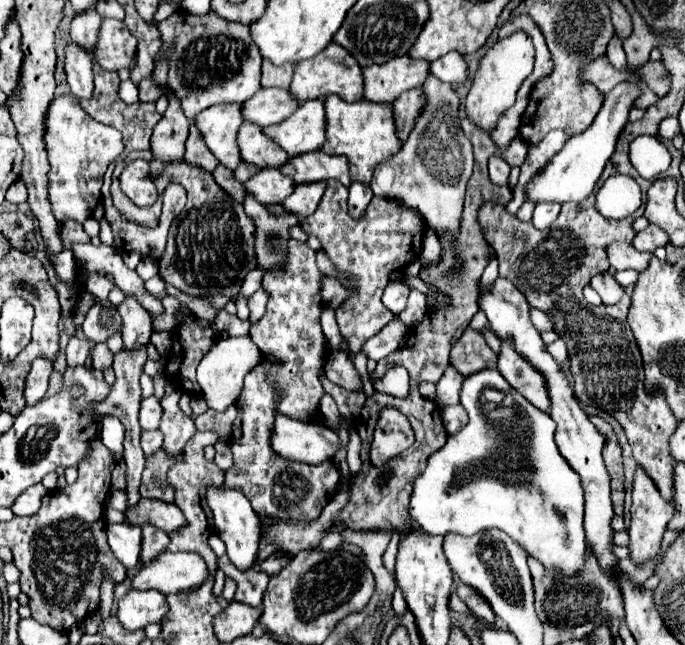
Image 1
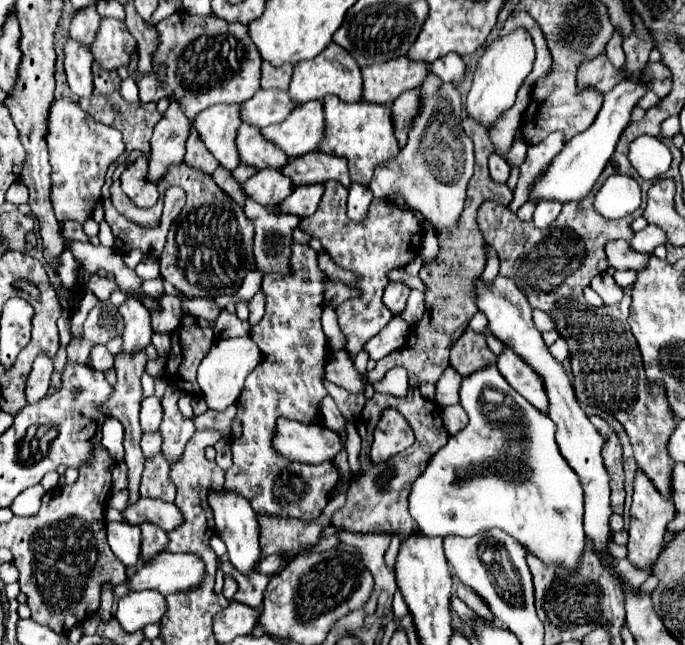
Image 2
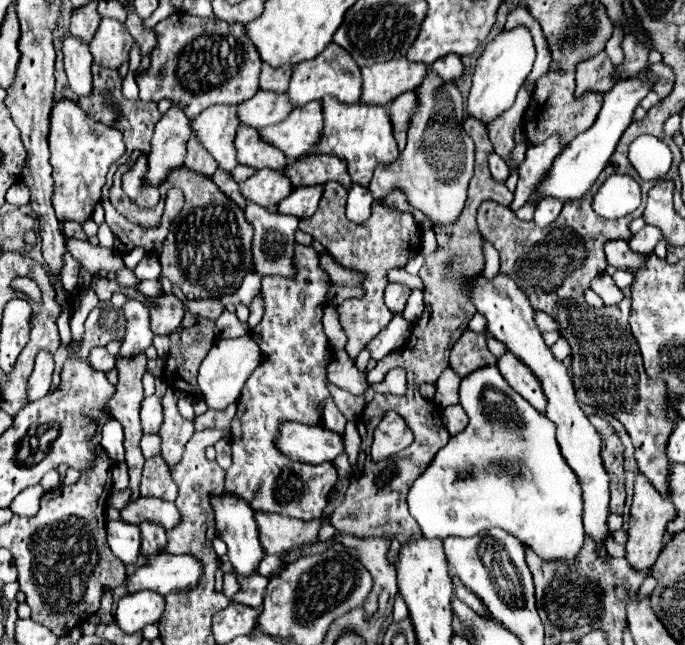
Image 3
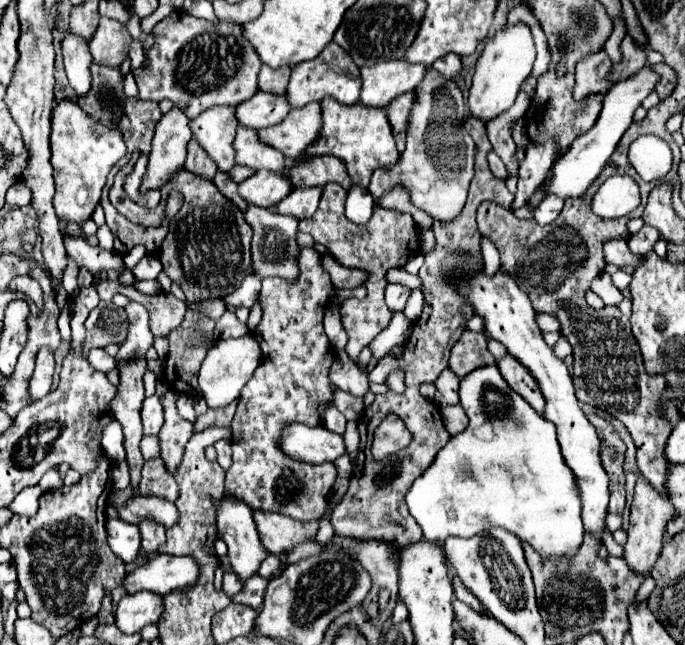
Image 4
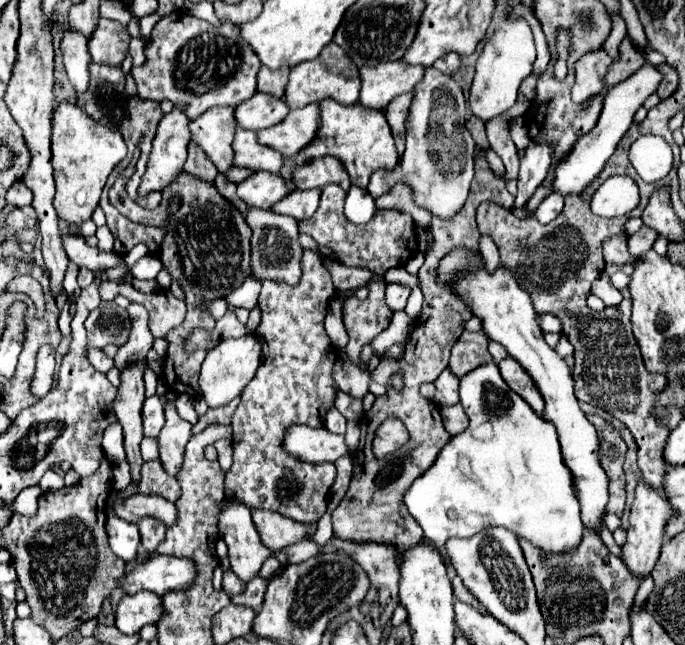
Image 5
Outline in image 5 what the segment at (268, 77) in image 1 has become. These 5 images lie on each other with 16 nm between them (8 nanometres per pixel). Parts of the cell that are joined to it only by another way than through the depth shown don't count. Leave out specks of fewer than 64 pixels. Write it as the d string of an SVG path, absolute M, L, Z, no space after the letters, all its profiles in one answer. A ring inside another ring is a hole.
M262 66L258 74L258 92L268 92L272 96L284 96L286 86L288 86L288 76L290 76L290 68L270 70L268 66Z

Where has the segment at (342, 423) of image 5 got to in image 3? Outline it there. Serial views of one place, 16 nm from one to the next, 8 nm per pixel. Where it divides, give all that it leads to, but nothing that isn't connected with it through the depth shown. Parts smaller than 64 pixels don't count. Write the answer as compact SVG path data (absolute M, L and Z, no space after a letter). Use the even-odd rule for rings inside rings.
M326 398L322 402L322 414L324 414L324 426L342 434L344 432L344 426L346 426L346 418L340 414L340 410L336 408L334 400L332 398Z

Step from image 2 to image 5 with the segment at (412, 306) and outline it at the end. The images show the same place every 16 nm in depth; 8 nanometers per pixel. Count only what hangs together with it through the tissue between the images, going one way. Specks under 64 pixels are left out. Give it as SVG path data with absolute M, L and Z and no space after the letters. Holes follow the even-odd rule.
M414 288L414 290L412 290L404 312L406 312L406 316L410 316L412 320L416 320L416 318L420 316L420 312L422 312L422 292L420 292L420 288Z

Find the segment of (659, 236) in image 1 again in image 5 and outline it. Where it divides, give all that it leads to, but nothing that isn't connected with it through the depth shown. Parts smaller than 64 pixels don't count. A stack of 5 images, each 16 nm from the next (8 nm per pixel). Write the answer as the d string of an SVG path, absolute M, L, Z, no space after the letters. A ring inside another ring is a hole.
M644 226L636 234L628 236L628 250L632 250L634 256L642 256L648 250L652 250L656 238L658 238L658 232L652 230L652 228L648 228L648 226Z

